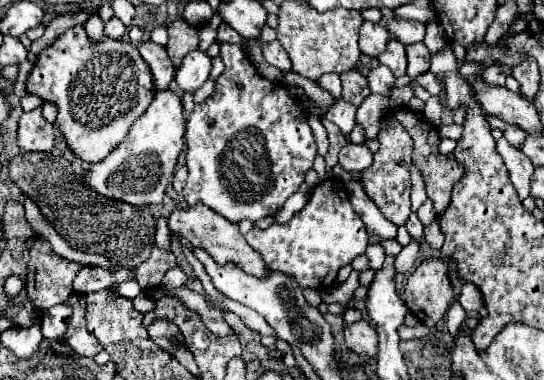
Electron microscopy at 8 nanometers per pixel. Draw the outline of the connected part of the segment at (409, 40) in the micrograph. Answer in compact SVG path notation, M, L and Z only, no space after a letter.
M390 18L386 28L394 38L398 38L402 44L416 44L424 40L424 24L416 20L404 20L404 18Z

